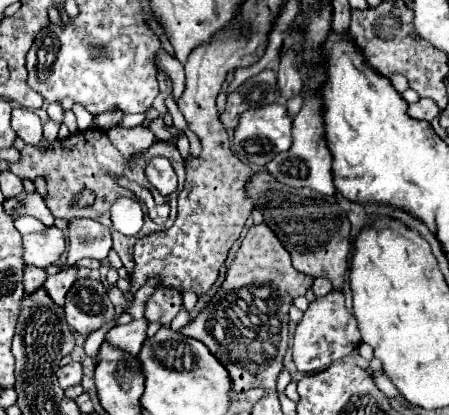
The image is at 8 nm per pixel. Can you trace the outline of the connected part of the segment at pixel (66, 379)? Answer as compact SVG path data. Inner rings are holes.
M70 362L68 366L62 366L56 370L58 382L62 388L70 388L82 380L82 364L80 362Z

